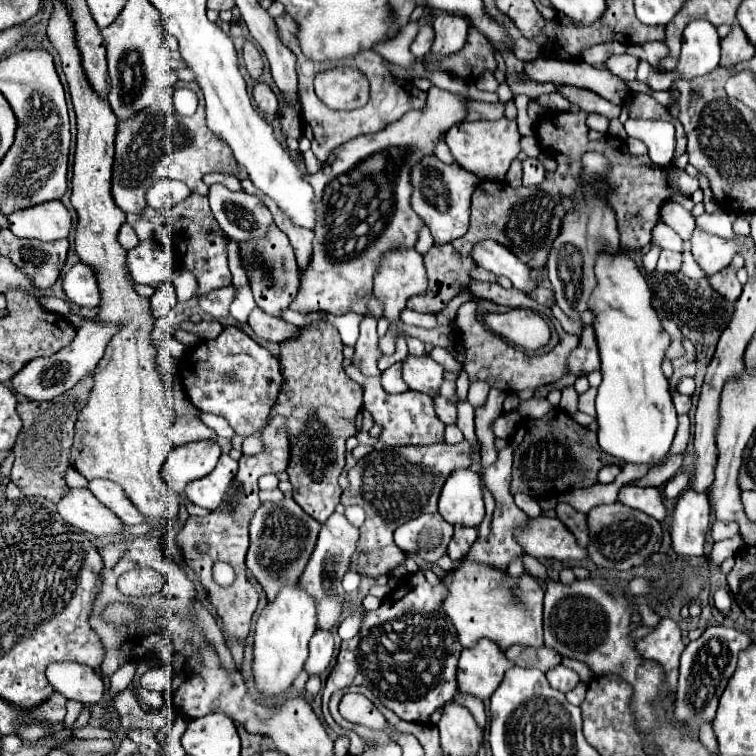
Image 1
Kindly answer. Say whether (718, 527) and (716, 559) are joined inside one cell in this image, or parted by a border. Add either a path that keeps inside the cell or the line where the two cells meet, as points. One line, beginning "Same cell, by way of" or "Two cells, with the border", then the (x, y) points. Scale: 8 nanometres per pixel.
Two cells, with the border (715, 542), (721, 542), (723, 540), (733, 538), (734, 536), (740, 534)

